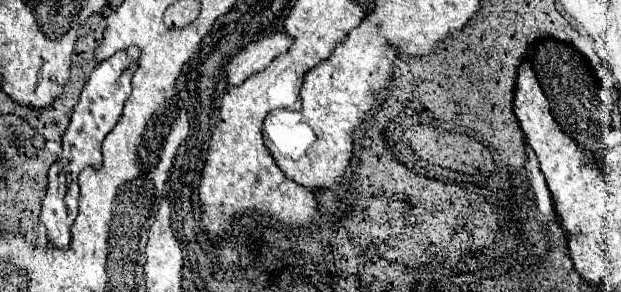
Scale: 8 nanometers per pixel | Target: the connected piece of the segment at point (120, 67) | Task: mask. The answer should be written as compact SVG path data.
M130 47L126 51L114 53L110 59L104 59L94 73L90 75L88 83L82 89L80 101L72 109L70 125L62 137L62 153L52 163L48 171L48 193L42 203L40 221L46 227L48 243L56 249L66 249L70 245L70 225L78 215L78 173L86 167L100 167L102 165L102 141L114 129L122 115L124 101L128 99L132 87L130 79L138 69L140 51L138 47Z

